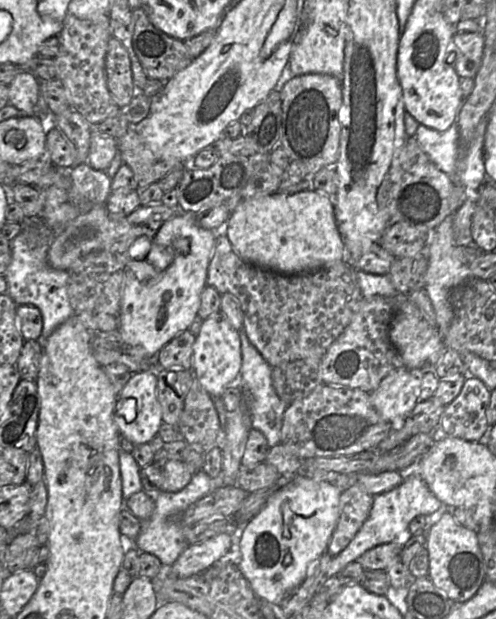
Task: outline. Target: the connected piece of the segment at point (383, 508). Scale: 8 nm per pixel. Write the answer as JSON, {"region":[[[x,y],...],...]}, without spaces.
{"region":[[[418,473],[404,478],[403,482],[397,487],[374,496],[373,506],[368,518],[348,546],[333,557],[327,576],[332,577],[339,574],[349,563],[358,560],[363,553],[377,545],[400,541],[402,536],[407,533],[410,522],[416,516],[425,515],[430,518],[431,522],[437,514],[441,514],[447,509],[430,491]]]}

